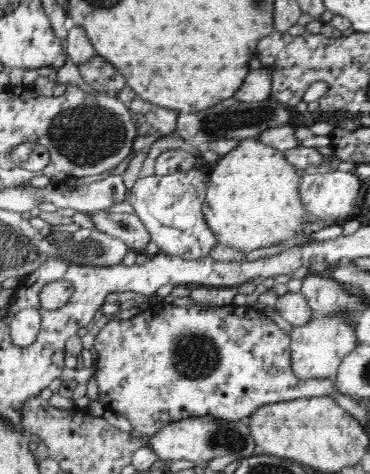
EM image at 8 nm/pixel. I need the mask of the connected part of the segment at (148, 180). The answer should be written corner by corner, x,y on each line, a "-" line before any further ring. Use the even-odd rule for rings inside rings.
199,165
173,174
145,174
135,181
128,201
160,252
195,261
208,257
211,248
218,244
217,235
207,225
201,211
207,186
207,174
200,171

